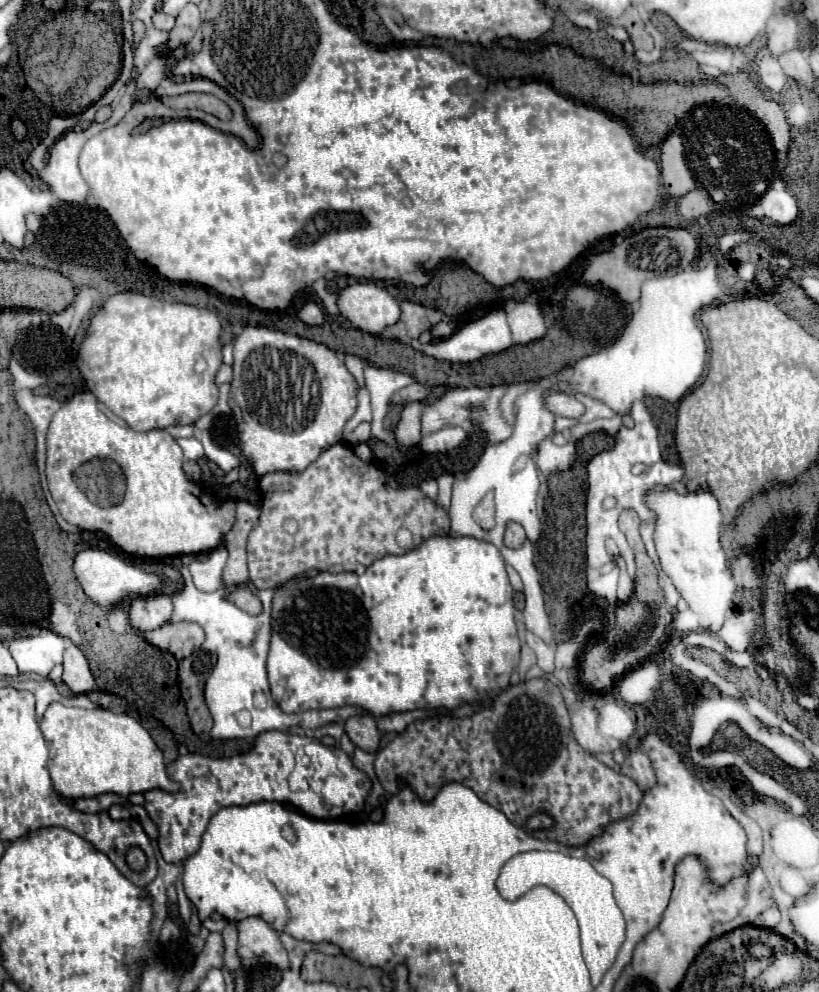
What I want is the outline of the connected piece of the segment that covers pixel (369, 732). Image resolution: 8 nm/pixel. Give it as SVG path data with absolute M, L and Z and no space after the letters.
M360 715L360 717L350 717L346 723L344 723L344 731L346 735L350 737L350 741L368 751L368 753L376 753L378 745L380 745L380 731L374 723L374 719L370 715Z

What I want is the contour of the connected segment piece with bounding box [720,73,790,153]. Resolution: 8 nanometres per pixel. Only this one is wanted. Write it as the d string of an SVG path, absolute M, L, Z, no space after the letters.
M736 73L732 77L722 77L720 81L728 87L732 101L736 105L748 109L760 123L764 123L764 127L770 133L772 147L784 153L790 143L790 125L786 123L784 109L778 103L768 101L762 89L758 89L756 83L750 81L748 73Z

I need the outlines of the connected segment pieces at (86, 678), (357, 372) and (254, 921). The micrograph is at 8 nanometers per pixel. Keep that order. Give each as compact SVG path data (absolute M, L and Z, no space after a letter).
M68 645L66 653L64 653L64 673L62 673L62 681L74 691L74 693L88 693L92 689L96 689L94 677L88 669L88 661L82 655L82 651L76 645Z
M346 355L346 365L348 365L348 371L356 377L356 381L360 385L364 385L364 375L362 375L362 359L360 357L354 357L354 355Z
M248 917L236 923L238 929L238 953L242 963L250 969L256 963L270 963L280 969L290 965L288 953L282 947L278 933L260 917Z

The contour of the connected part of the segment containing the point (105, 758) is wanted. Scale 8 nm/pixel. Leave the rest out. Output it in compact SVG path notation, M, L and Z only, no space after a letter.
M52 703L40 721L40 729L50 749L48 769L54 789L66 799L94 797L102 793L128 797L150 789L176 793L180 789L178 783L168 779L162 751L156 747L150 733L138 719L126 713L113 713L102 707L88 711Z

